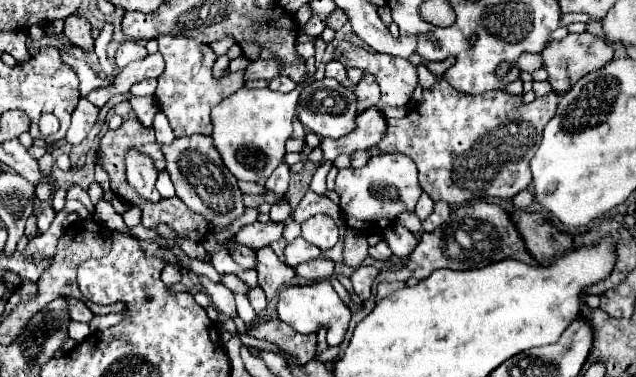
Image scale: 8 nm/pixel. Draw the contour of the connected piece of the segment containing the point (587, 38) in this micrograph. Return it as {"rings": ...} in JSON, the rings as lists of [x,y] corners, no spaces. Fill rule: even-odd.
{"rings":[[[568,33],[564,39],[560,41],[550,41],[546,45],[546,49],[542,49],[540,57],[542,57],[542,65],[548,71],[548,81],[552,85],[554,93],[566,93],[572,87],[572,79],[570,77],[584,77],[586,73],[592,73],[600,67],[604,67],[614,55],[612,45],[604,39],[604,37],[596,37],[592,33]]]}

